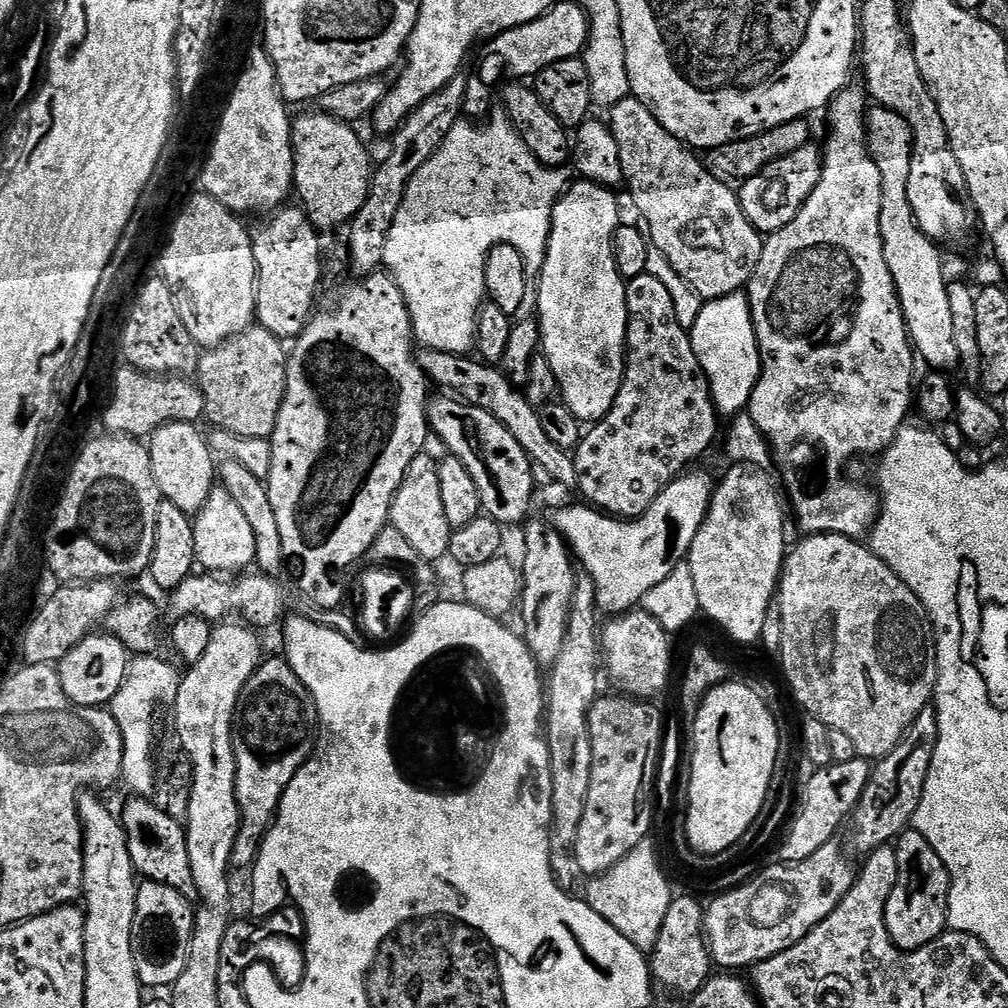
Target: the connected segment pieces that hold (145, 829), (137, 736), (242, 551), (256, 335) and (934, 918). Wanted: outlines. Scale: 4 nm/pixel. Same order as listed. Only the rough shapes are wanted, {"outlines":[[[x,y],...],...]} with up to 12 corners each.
{"outlines":[[[161,805],[120,810],[143,879],[193,901],[185,827]],[[156,654],[129,659],[115,703],[124,772],[156,780],[156,707],[181,673]],[[223,486],[193,519],[196,561],[216,574],[255,563],[254,531]],[[248,327],[194,376],[212,426],[271,437],[286,348]],[[914,830],[894,844],[892,943],[913,952],[948,928],[950,878]]]}

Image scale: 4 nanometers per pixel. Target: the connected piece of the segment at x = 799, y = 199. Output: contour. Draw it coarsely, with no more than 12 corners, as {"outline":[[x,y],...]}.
{"outline":[[821,149],[770,162],[739,185],[757,232],[777,232],[818,186]]}

